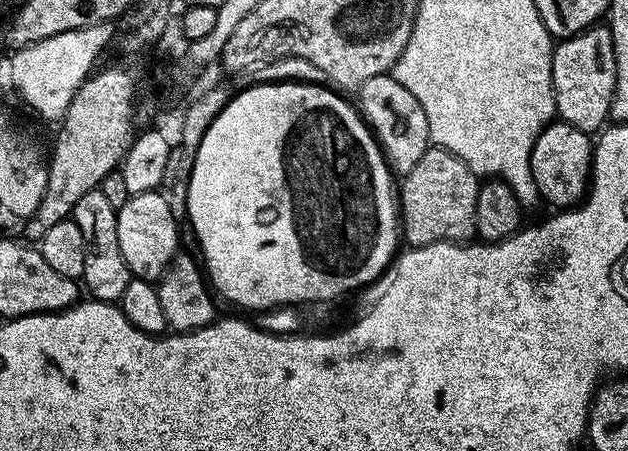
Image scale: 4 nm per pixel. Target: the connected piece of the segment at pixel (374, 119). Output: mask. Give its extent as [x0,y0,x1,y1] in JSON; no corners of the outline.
[357,74,431,177]

